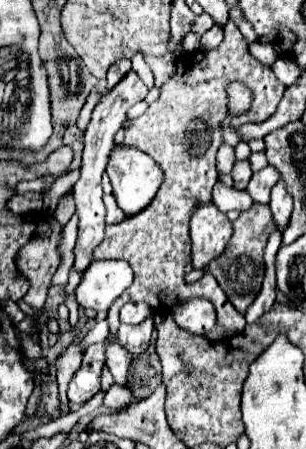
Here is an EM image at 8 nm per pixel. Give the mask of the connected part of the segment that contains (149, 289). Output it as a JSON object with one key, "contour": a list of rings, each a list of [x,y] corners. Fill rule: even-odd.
{"contour":[[[228,19],[224,26],[224,41],[218,49],[180,55],[176,59],[176,73],[170,77],[168,83],[160,87],[160,97],[144,111],[144,115],[140,115],[138,119],[126,119],[122,125],[126,129],[124,143],[148,153],[162,167],[164,183],[160,185],[160,191],[154,197],[154,201],[140,215],[128,217],[118,225],[106,225],[106,237],[94,251],[94,259],[124,259],[126,263],[130,263],[134,271],[134,283],[112,303],[106,319],[110,323],[110,335],[106,339],[106,365],[112,371],[118,385],[126,385],[130,367],[128,351],[116,343],[120,307],[128,301],[146,301],[154,311],[170,311],[178,301],[184,301],[190,295],[200,295],[214,303],[218,313],[216,323],[220,323],[226,329],[226,335],[234,335],[236,331],[242,331],[246,325],[244,317],[228,301],[228,297],[210,273],[206,273],[196,283],[184,283],[184,269],[192,259],[188,233],[190,217],[200,203],[204,205],[212,199],[212,189],[218,179],[216,154],[220,145],[224,143],[220,125],[228,117],[226,87],[232,81],[240,81],[244,85],[250,85],[256,97],[248,113],[238,115],[230,121],[234,129],[238,129],[244,123],[260,123],[268,119],[276,111],[286,91],[286,85],[276,79],[272,69],[250,55],[248,41],[236,29],[236,23]],[[196,115],[204,115],[212,123],[212,147],[200,159],[192,159],[188,151],[184,151],[184,127],[188,125],[188,119],[196,119]]]}

